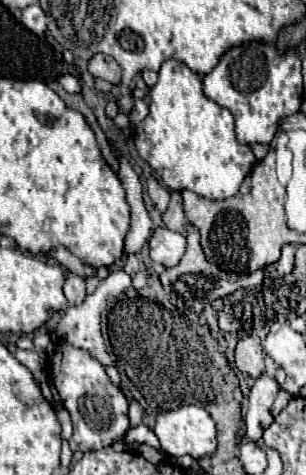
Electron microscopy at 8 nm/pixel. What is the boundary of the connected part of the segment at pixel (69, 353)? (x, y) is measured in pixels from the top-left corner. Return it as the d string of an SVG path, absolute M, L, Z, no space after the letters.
M61 340L49 358L49 378L73 420L73 436L69 440L73 452L107 448L127 432L127 398L117 386L111 384L101 362L95 360L87 350L75 348L69 342Z

